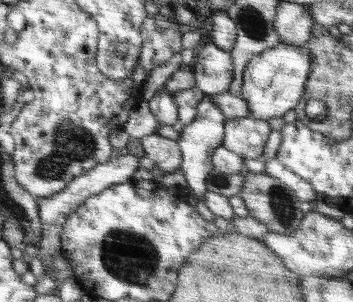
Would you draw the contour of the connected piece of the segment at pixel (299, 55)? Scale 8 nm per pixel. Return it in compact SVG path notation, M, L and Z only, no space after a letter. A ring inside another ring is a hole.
M278 43L253 56L243 73L242 98L248 101L250 117L267 121L282 117L292 110L304 95L308 76L311 74L312 53L307 48L300 49L294 43Z

